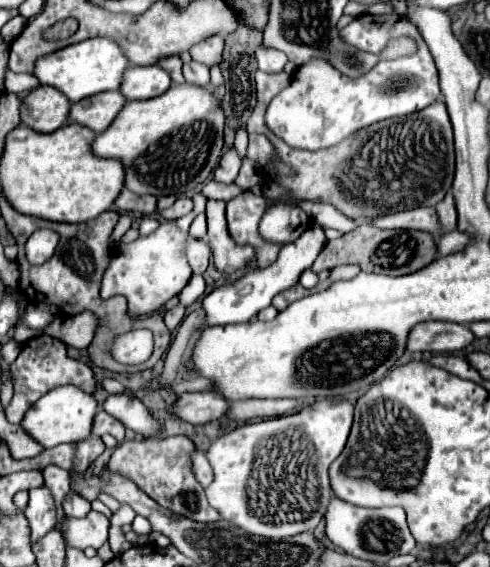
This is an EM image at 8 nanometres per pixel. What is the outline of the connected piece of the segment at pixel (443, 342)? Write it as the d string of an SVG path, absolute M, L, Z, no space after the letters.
M455 322L417 324L407 338L409 352L459 352L469 346L473 334L467 326Z

